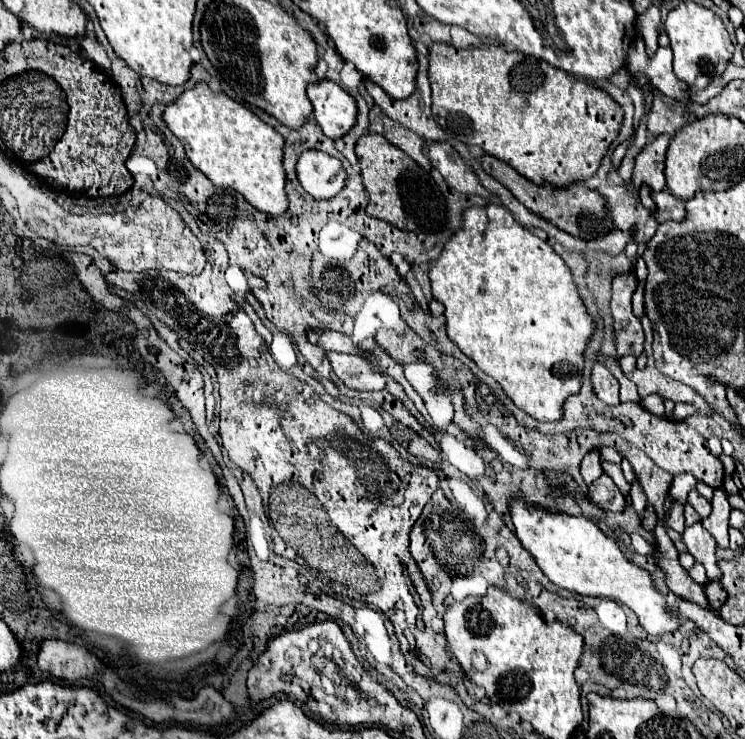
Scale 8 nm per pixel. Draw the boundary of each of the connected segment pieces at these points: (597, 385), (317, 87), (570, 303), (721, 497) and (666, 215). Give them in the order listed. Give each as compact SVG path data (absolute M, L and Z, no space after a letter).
M593 364L591 370L591 384L595 394L599 396L599 400L607 402L607 404L619 404L619 382L613 378L613 374L601 366L601 364Z
M319 80L307 86L307 96L313 104L313 118L331 140L345 136L355 124L357 104L339 84Z
M487 204L485 208L481 206L471 206L463 210L463 226L451 236L451 240L445 244L441 256L435 260L435 264L429 270L429 280L431 280L431 292L433 298L437 302L441 302L445 306L445 318L447 318L447 336L451 338L451 342L455 342L459 346L459 350L469 356L485 374L489 374L493 380L497 380L501 384L501 388L505 390L505 394L513 400L513 404L521 410L525 410L529 416L537 418L539 422L551 422L551 420L559 420L563 416L563 402L569 394L579 392L581 388L581 370L583 370L583 350L585 344L589 340L589 336L593 334L593 318L587 314L577 288L573 284L571 272L565 266L565 262L553 252L553 248L543 242L541 238L533 236L529 230L525 230L523 226L519 226L519 222L513 220L511 212L505 210L499 204Z
M723 488L715 490L713 496L713 512L703 518L703 526L713 534L713 538L717 540L719 548L729 548L729 502L727 502L727 492Z
M667 190L651 192L651 198L655 202L655 208L649 212L657 224L663 224L667 220L683 220L685 218L685 202L677 200L671 192L667 192Z

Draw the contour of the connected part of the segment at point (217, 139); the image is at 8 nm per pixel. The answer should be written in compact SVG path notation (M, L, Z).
M197 82L193 88L177 96L177 100L167 104L163 120L183 144L191 164L215 186L235 188L261 212L273 216L285 212L285 172L281 166L283 138L279 138L279 134L249 108L231 100L221 90L211 90L207 82Z

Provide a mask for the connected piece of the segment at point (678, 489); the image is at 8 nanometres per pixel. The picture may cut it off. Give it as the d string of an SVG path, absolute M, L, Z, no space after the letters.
M683 472L683 474L677 474L677 476L673 478L673 484L671 484L669 494L671 494L675 500L679 500L681 504L685 504L689 490L693 490L695 486L697 486L697 478L695 478L691 472Z

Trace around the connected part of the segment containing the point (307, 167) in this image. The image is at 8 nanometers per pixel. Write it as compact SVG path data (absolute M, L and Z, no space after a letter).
M319 150L303 152L299 156L295 170L297 170L299 184L315 200L327 200L339 194L347 178L341 162Z

